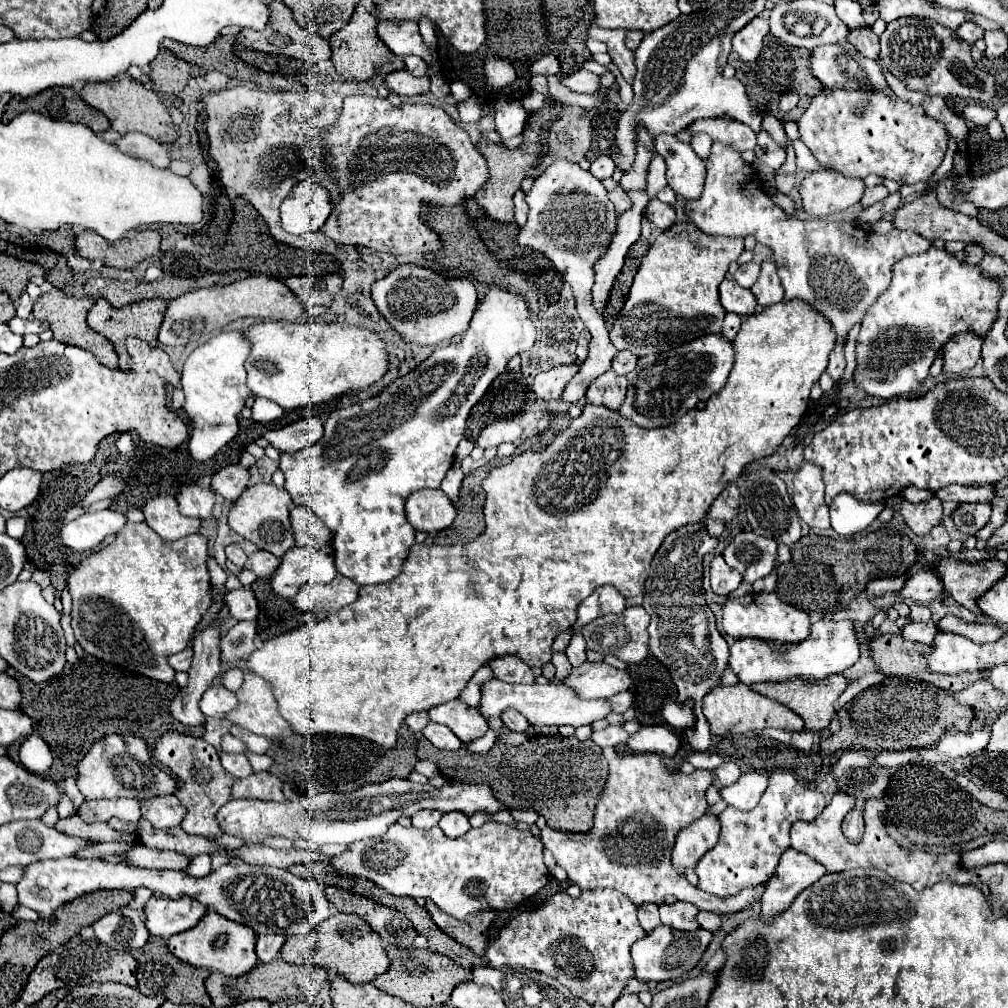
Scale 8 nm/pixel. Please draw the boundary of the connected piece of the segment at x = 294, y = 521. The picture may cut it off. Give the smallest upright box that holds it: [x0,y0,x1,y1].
[291,506,331,548]

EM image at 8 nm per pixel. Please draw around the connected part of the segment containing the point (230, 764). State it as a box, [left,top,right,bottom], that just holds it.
[221,754,253,778]

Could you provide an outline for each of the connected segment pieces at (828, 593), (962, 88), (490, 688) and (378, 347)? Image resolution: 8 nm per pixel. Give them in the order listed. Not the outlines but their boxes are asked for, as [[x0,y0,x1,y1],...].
[[775,514,917,616],[881,18,997,102],[481,680,613,728],[245,320,389,410]]

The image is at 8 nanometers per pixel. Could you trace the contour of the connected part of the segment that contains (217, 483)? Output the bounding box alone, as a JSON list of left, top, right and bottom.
[211,464,249,502]

